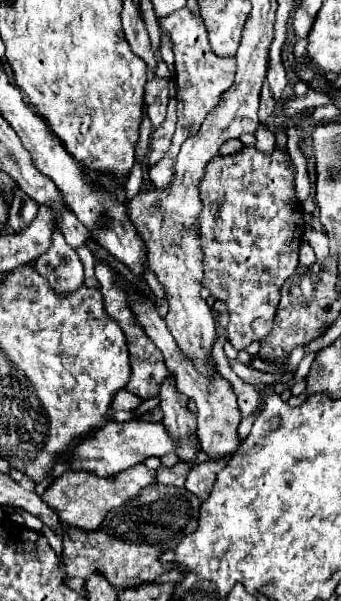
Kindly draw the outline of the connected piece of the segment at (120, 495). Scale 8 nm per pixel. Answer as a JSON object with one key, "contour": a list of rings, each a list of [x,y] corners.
{"contour":[[[135,465],[135,469],[127,469],[127,473],[119,473],[115,477],[99,477],[91,471],[65,471],[57,477],[47,491],[43,493],[43,501],[57,509],[63,523],[81,527],[85,531],[97,531],[111,509],[123,507],[127,501],[135,499],[137,493],[149,485],[157,483],[157,471],[147,465]]]}

